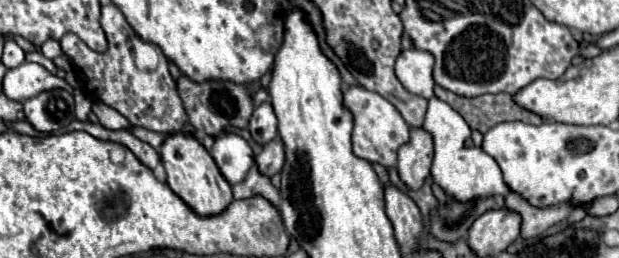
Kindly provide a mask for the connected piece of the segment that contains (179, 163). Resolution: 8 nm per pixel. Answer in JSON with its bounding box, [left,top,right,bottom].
[160,132,234,216]

